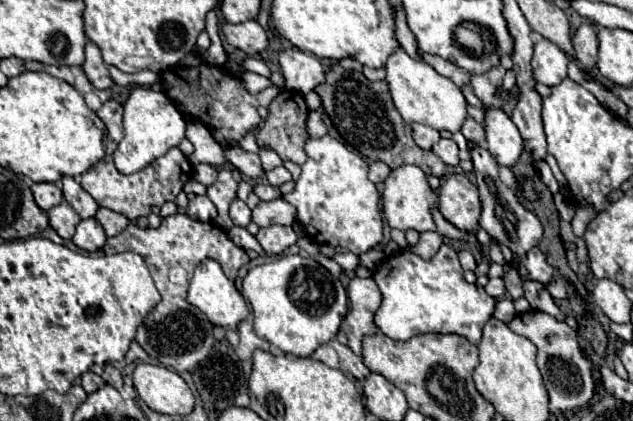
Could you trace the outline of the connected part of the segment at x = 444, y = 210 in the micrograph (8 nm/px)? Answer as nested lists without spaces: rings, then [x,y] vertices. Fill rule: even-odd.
[[[452,175],[440,187],[440,213],[458,229],[474,231],[480,219],[480,197],[464,175]]]

